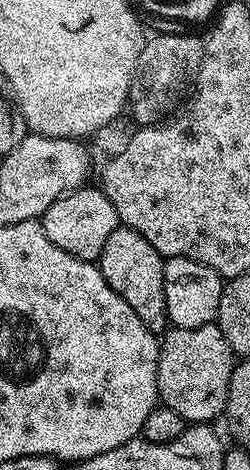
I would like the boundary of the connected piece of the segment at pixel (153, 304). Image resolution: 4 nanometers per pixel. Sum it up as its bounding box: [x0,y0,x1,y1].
[99,225,170,333]

